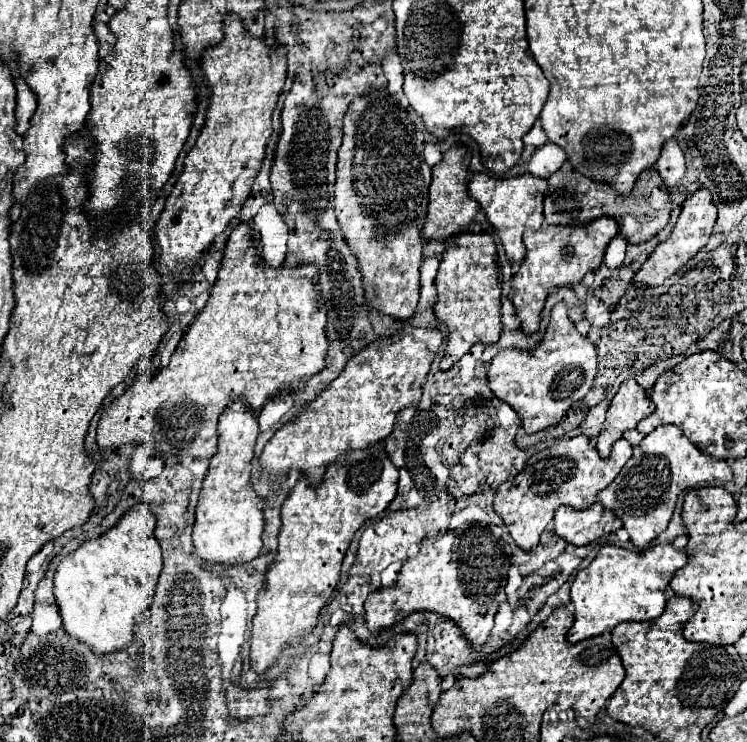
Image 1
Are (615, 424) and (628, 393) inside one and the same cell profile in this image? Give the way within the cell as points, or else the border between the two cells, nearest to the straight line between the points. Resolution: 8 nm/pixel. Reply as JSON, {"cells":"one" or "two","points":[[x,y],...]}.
{"cells":"one","points":[[625,413]]}

